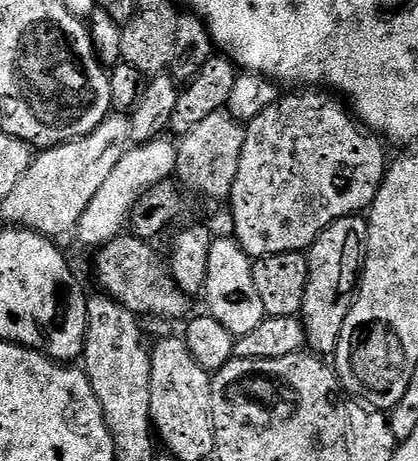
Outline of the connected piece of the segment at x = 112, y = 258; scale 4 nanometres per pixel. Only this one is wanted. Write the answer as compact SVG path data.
M120 235L95 254L95 277L106 296L121 303L129 312L136 315L152 313L155 317L164 317L167 321L175 321L178 317L186 318L189 298L177 287L171 277L168 266L155 254L150 240L134 235Z

